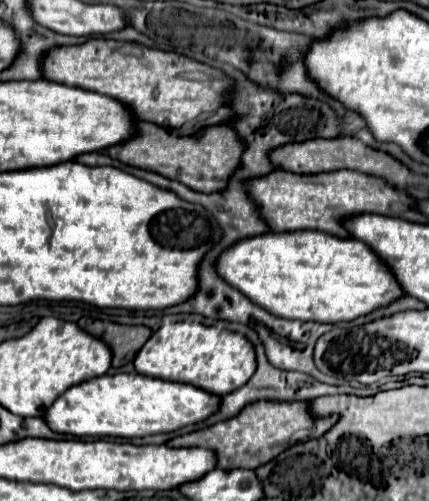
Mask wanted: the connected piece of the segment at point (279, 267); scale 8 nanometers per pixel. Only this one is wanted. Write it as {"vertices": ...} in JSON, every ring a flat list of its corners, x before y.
{"vertices":[[267,232,267,236,239,240,217,256,215,270,229,286,243,292,251,302,287,320,315,320,331,324,355,320,357,316,365,316,403,296,389,268,383,266,383,262,363,242,355,238,337,238,325,232]]}

